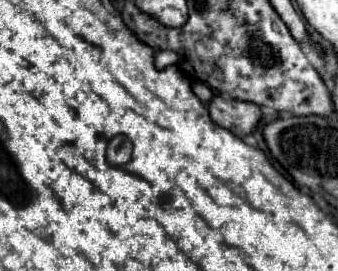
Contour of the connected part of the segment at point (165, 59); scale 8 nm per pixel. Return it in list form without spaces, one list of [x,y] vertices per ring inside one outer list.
[[[160,51],[158,55],[156,55],[156,67],[158,69],[166,69],[168,65],[174,65],[176,63],[176,53],[172,53],[172,51]]]

